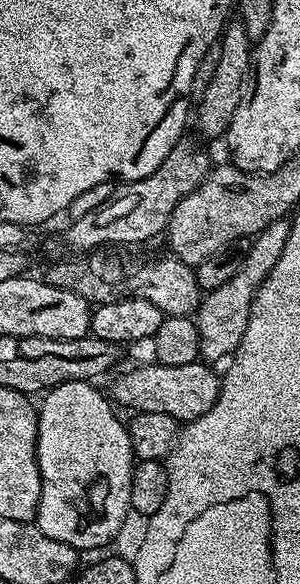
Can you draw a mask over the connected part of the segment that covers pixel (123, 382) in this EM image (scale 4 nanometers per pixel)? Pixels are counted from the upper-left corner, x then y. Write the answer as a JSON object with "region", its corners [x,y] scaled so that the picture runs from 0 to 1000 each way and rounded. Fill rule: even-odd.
{"region":[[[670,615],[650,622],[610,622],[610,628],[557,628],[520,622],[470,625],[380,649],[373,685],[407,702],[443,700],[447,709],[540,707],[570,711],[597,724],[627,724],[663,717],[663,711],[690,711],[690,704],[717,697],[717,683],[730,683],[737,646],[710,632],[720,630]]]}

